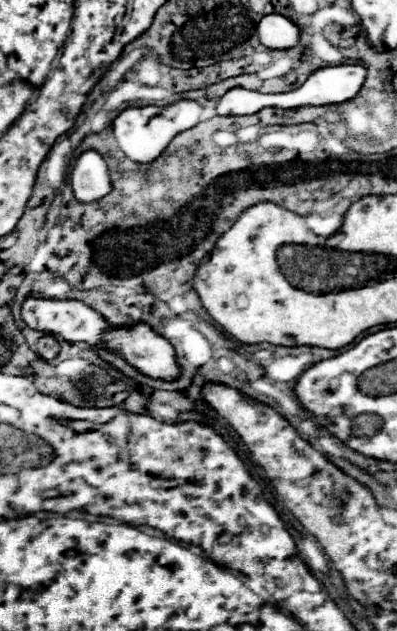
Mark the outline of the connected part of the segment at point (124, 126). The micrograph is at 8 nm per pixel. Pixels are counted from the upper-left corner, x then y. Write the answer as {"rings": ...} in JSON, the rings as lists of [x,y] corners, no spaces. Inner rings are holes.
{"rings":[[[176,101],[166,107],[144,105],[144,107],[128,107],[118,113],[112,121],[112,133],[118,141],[118,147],[126,153],[128,159],[136,163],[152,163],[166,145],[182,131],[200,123],[200,105],[196,101]]]}

